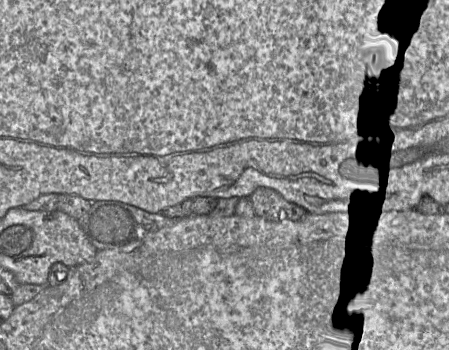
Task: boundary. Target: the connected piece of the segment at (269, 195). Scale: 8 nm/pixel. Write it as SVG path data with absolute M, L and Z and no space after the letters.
M257 188L249 198L255 215L260 218L271 221L295 221L306 215L304 208L286 200L271 188Z

